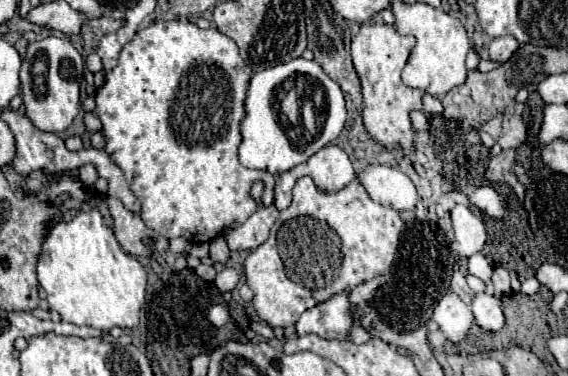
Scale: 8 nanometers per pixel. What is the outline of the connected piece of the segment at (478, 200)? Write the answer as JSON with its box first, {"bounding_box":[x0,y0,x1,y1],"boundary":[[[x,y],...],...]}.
{"bounding_box":[469,185,505,221],"boundary":[[[481,185],[475,189],[475,193],[469,197],[471,205],[479,207],[485,215],[489,215],[495,221],[503,221],[505,215],[505,201],[503,197],[489,185]]]}

